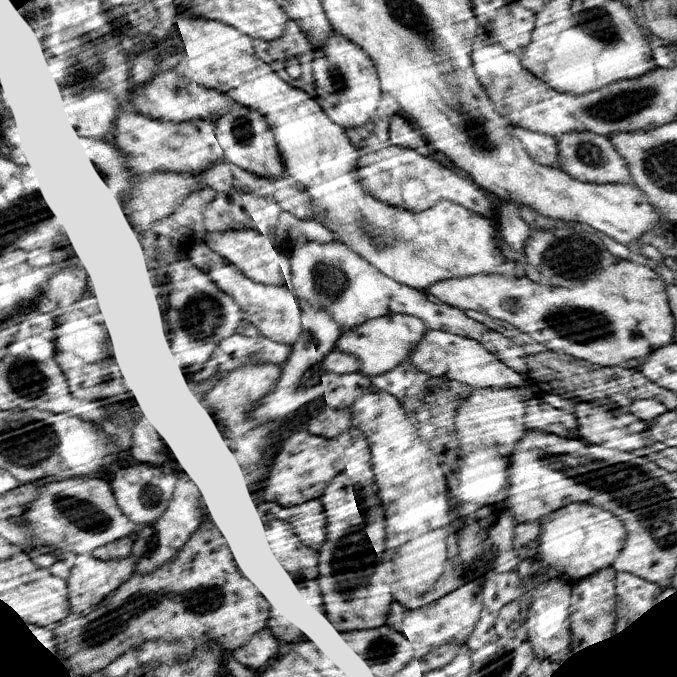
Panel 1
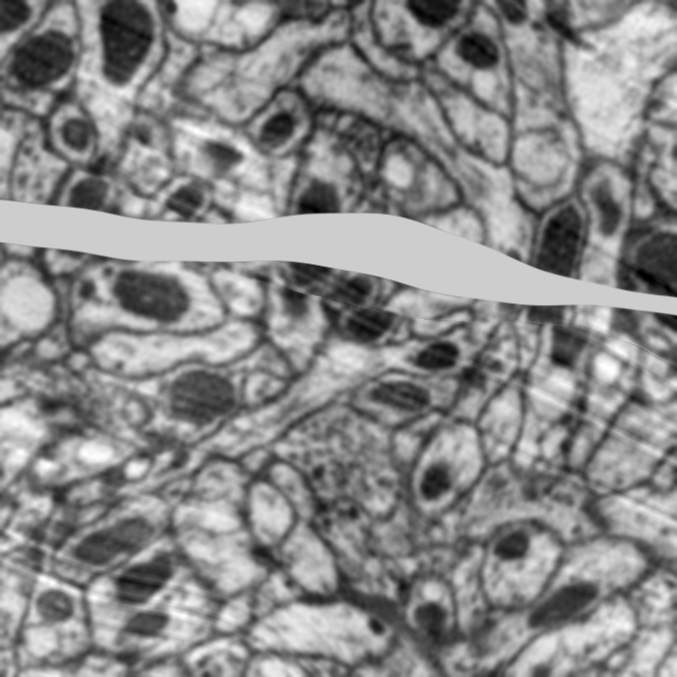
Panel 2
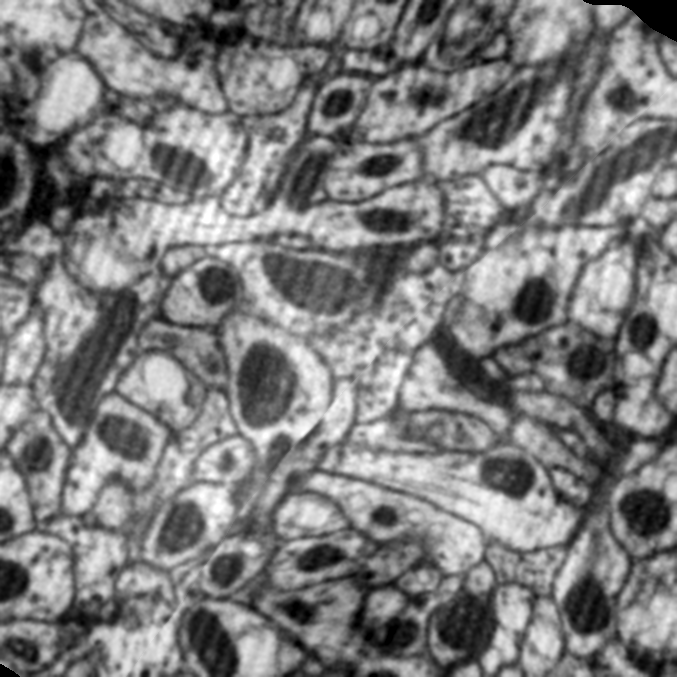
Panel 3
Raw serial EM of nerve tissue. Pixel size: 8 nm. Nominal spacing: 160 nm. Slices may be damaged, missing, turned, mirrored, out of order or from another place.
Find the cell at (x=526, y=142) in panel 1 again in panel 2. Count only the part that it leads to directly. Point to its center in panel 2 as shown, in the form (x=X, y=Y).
(x=324, y=673)

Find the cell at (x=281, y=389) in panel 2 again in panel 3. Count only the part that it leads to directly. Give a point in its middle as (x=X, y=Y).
(x=381, y=375)

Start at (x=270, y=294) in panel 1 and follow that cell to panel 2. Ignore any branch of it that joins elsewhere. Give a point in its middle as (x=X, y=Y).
(x=414, y=305)

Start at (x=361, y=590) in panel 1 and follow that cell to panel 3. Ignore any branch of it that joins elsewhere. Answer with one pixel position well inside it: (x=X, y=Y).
(x=455, y=543)

